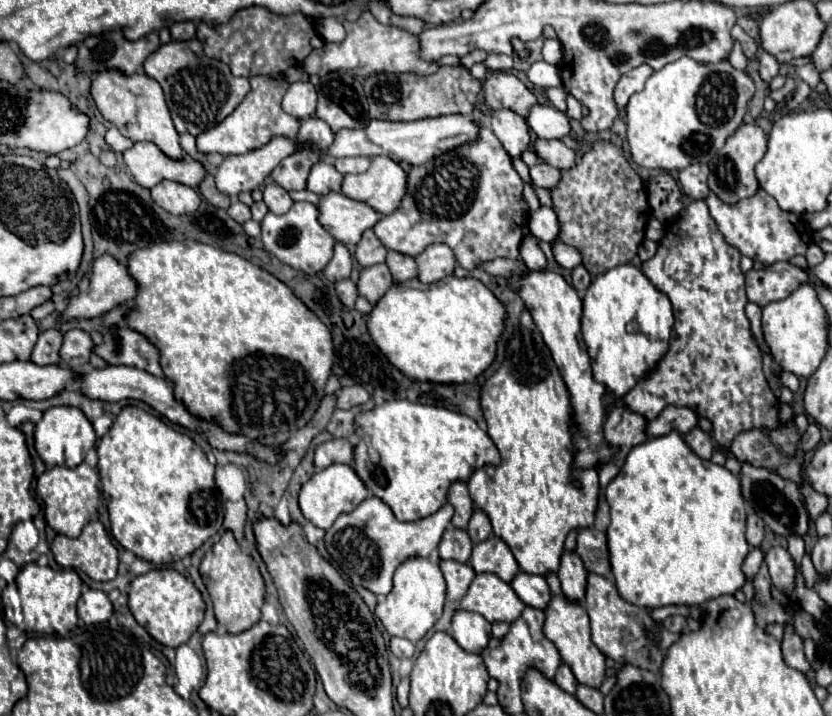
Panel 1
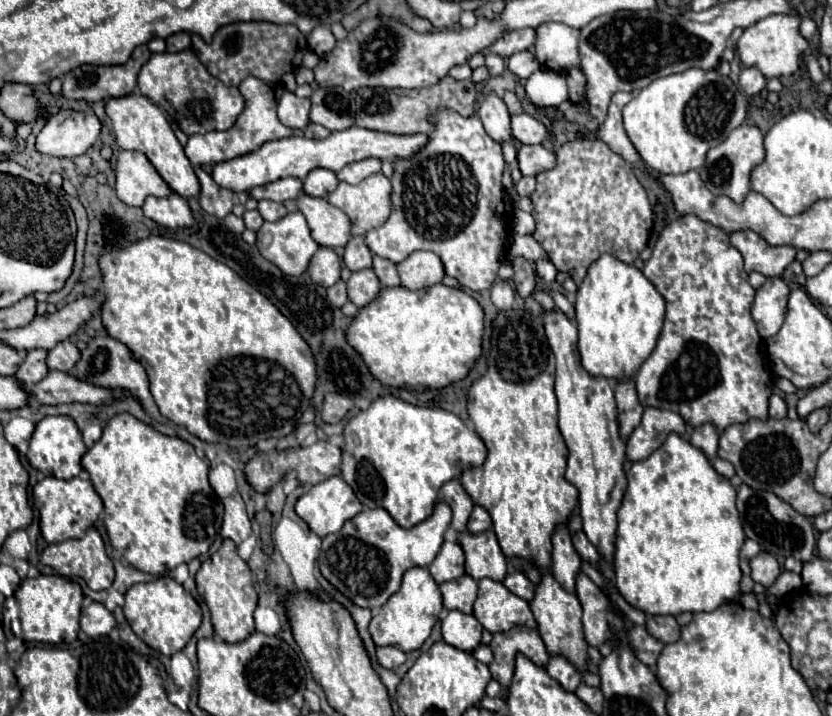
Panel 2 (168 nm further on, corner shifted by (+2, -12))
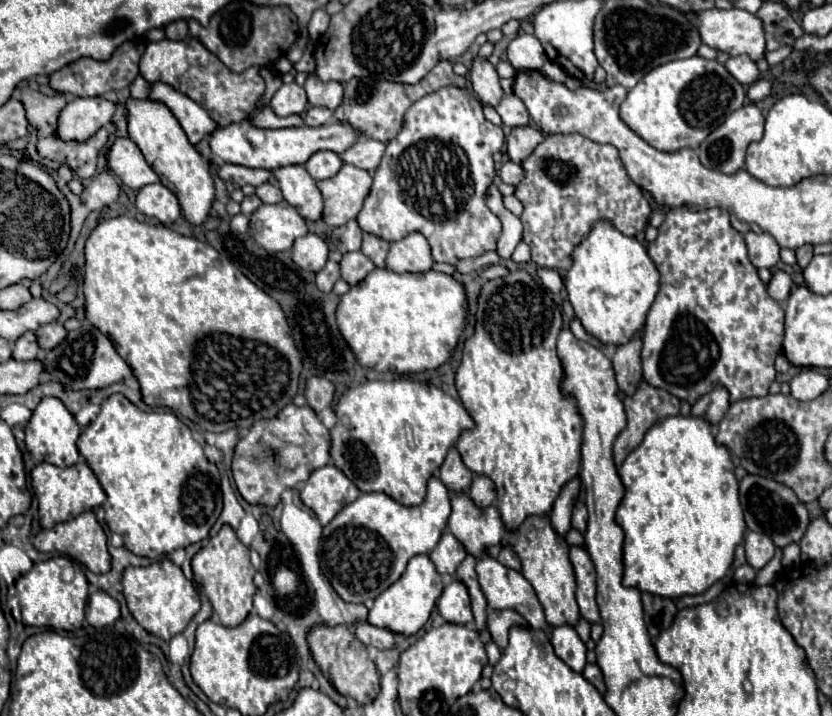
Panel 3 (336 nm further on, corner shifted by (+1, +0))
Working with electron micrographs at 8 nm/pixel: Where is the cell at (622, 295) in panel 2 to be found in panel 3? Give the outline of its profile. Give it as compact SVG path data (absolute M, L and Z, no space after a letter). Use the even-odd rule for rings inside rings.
M608 220L592 224L586 238L572 250L572 266L566 272L566 292L574 314L588 334L600 342L620 346L644 328L648 306L652 306L660 274L646 248L632 236L624 236Z

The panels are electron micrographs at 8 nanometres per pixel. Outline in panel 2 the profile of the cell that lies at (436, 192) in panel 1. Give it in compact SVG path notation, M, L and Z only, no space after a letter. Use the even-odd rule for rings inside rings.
M439 110L433 122L435 132L429 134L429 144L415 158L395 162L395 182L391 182L391 200L395 208L381 228L373 228L367 232L365 240L373 254L387 258L395 264L403 262L415 250L431 250L441 256L447 276L457 278L459 284L469 290L487 290L493 286L497 270L503 262L503 246L507 242L507 220L511 220L513 216L501 184L505 168L503 152L501 146L487 136L477 116L463 118L459 114L453 114L453 110Z

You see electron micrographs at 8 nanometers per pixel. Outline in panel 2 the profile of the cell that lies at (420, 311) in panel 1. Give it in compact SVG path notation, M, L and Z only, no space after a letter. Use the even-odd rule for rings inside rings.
M435 284L415 292L403 286L381 288L377 298L365 308L361 308L359 314L353 318L351 330L347 332L347 340L351 342L351 346L355 346L355 350L359 350L371 374L375 374L375 378L383 384L407 390L445 388L463 380L481 356L485 332L483 320L485 312L481 304L473 296L465 294L461 288L449 288L445 284Z

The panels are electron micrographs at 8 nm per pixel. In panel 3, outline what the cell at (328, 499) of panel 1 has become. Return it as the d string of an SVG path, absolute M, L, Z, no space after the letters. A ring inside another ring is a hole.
M332 464L314 470L300 490L302 502L318 516L322 526L326 526L344 504L354 502L358 496L360 490L356 484Z

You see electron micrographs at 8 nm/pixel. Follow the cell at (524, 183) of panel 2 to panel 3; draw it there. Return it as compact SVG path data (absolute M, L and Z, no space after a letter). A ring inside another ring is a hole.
M504 162L500 168L500 178L504 184L512 184L516 186L516 182L520 182L520 178L524 178L524 170L520 164L514 162Z

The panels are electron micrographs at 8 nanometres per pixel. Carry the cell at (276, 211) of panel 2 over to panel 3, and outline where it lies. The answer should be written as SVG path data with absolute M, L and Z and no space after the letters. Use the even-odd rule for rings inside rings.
M270 182L260 184L260 186L256 188L256 194L260 196L260 200L262 200L264 204L276 204L276 202L282 202L280 188L274 186L274 184L270 184Z

